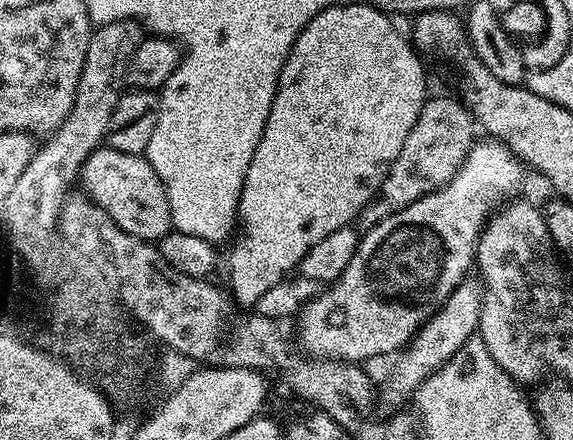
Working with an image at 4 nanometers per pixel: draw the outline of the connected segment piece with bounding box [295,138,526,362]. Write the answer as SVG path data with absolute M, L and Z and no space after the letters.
M484 138L473 144L470 154L464 160L463 166L456 171L450 183L445 184L443 188L439 188L436 192L431 192L429 196L423 196L422 199L416 200L413 204L405 204L397 207L395 210L389 211L384 219L375 221L369 227L372 229L368 233L365 231L361 235L358 250L354 254L354 258L350 258L350 266L346 266L344 273L333 284L327 285L323 291L305 302L295 317L295 320L297 319L297 337L295 336L295 339L298 341L298 344L298 339L300 339L301 345L299 344L299 347L313 358L338 360L341 362L364 362L360 360L372 360L375 356L390 355L389 357L391 357L393 354L399 353L411 341L412 337L423 328L424 322L429 320L436 312L436 309L446 302L448 295L469 275L468 267L470 269L473 267L476 258L476 247L480 241L480 233L484 231L484 225L487 223L488 217L494 209L513 199L519 193L516 191L524 184L524 172L526 173L525 165L521 164L518 157L506 145L500 143L500 141Z

